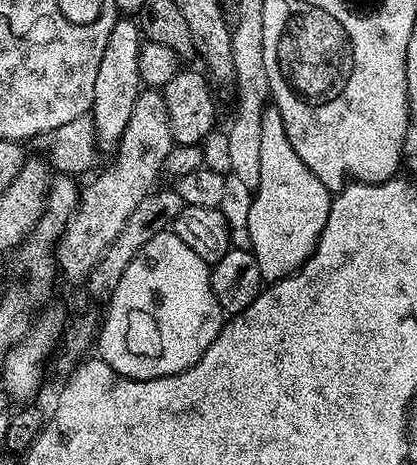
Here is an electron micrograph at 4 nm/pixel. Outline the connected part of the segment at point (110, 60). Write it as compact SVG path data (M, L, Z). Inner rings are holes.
M119 18L108 35L107 45L100 58L98 73L95 76L94 97L92 98L91 115L96 126L98 141L105 144L116 143L121 138L131 112L135 106L135 98L141 91L138 74L138 54L141 52L143 38L136 21L129 18Z

